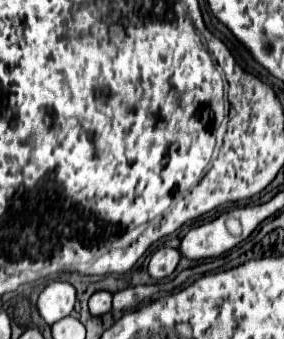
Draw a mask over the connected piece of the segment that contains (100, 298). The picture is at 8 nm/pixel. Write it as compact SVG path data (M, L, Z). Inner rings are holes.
M105 290L95 292L95 294L91 296L91 300L89 300L89 310L91 310L91 314L93 314L93 316L101 316L101 314L109 312L109 310L111 310L111 298L113 298L111 292L105 292Z

